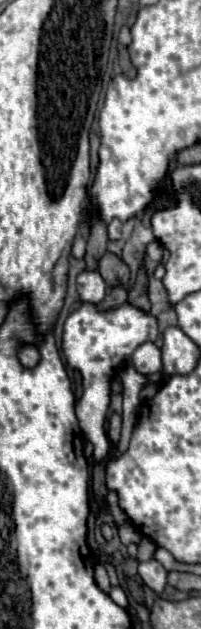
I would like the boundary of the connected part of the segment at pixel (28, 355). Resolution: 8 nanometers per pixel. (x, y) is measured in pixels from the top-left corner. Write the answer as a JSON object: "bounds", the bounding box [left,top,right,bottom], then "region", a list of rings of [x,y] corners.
{"bounds":[18,346,40,368],"region":[[[24,346],[24,348],[20,348],[18,358],[20,358],[20,364],[24,368],[34,368],[40,362],[40,352],[36,346]]]}

